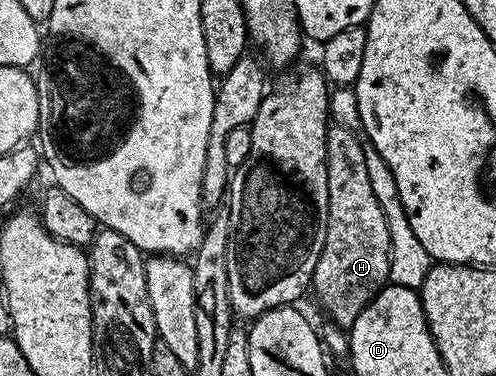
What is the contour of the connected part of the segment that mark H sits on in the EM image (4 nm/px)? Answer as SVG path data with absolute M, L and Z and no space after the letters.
M339 126L329 127L326 138L326 174L328 175L328 225L326 242L318 258L316 272L312 276L313 293L317 292L323 308L333 325L350 330L362 309L389 283L390 230L386 214L370 186L370 174L366 171L366 154L360 145L360 137Z

